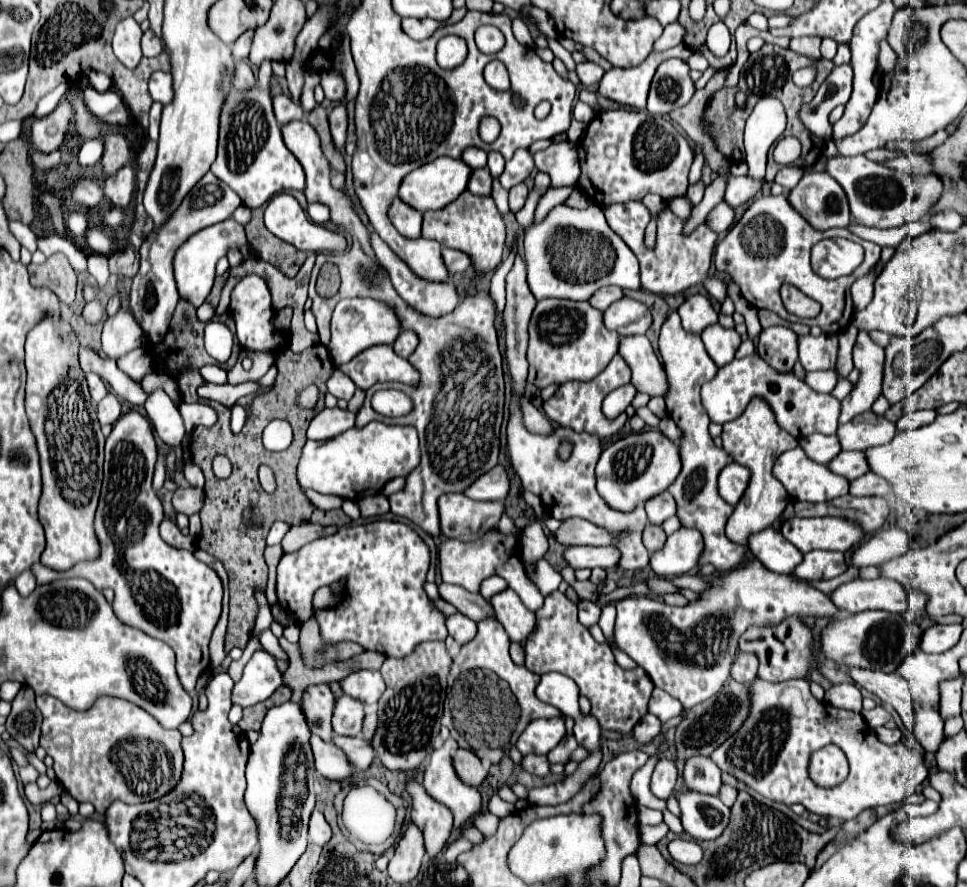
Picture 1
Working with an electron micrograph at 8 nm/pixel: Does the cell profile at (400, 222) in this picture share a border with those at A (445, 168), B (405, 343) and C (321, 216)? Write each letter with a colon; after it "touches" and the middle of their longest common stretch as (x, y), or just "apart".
A: touches (409, 205)
B: apart
C: apart

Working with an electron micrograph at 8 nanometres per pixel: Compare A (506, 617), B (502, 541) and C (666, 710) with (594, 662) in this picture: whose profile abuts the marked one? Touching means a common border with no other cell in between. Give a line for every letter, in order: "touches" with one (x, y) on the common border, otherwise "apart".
A: touches (533, 629)
B: touches (541, 605)
C: touches (649, 700)

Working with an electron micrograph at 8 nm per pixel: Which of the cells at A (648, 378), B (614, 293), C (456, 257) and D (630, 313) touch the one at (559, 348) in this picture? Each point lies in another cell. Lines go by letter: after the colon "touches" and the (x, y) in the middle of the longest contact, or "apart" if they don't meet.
A: touches (618, 344)
B: touches (594, 307)
C: apart
D: touches (607, 327)

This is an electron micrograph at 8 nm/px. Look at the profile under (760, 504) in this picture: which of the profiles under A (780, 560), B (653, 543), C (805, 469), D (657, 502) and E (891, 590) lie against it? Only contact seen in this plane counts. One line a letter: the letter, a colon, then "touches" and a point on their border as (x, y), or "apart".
A: touches (757, 531)
B: apart
C: touches (778, 479)
D: apart
E: apart

